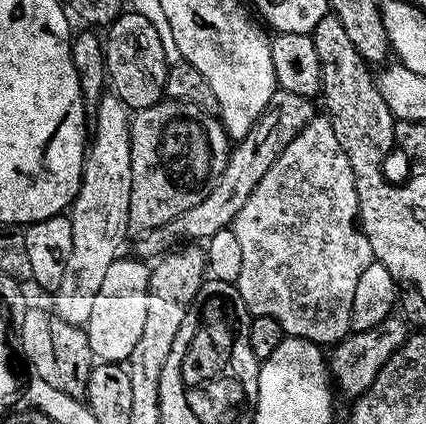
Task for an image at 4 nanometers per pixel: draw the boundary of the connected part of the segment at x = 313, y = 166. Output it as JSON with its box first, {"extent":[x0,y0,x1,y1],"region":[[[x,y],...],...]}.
{"extent":[233,115,373,346],"region":[[[316,115],[315,119],[309,121],[297,134],[297,138],[293,138],[293,142],[289,142],[289,146],[285,146],[285,150],[279,155],[277,162],[273,162],[273,166],[269,166],[269,170],[265,170],[265,178],[261,178],[261,182],[257,182],[253,194],[249,194],[249,202],[245,202],[245,206],[241,206],[233,227],[237,234],[237,243],[241,245],[241,274],[237,281],[237,287],[247,311],[252,316],[273,318],[283,327],[283,331],[288,337],[298,338],[304,342],[312,340],[315,344],[327,344],[326,346],[338,344],[344,336],[352,331],[357,282],[361,278],[361,274],[365,274],[365,266],[373,263],[373,257],[369,238],[365,238],[359,223],[359,199],[357,198],[357,182],[353,178],[353,166],[349,166],[349,158],[345,154],[345,150],[341,150],[341,142],[337,142],[337,134],[333,134],[333,126],[326,115]]]}

